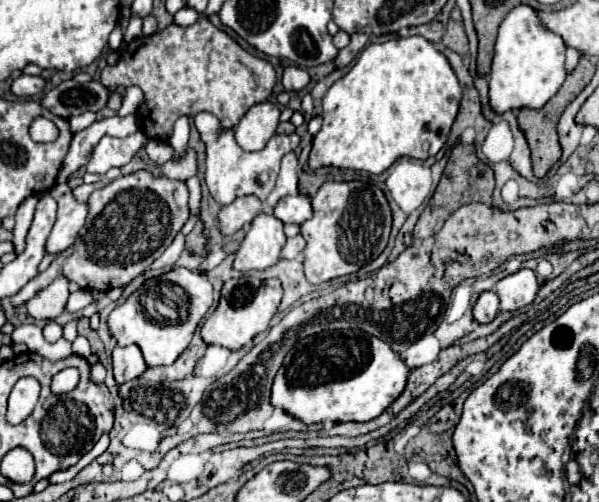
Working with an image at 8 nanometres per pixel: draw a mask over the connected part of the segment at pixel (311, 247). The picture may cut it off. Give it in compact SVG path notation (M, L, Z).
M326 181L312 197L312 209L312 219L304 221L300 231L306 239L304 273L310 283L324 283L334 277L356 273L386 249L392 209L380 187L362 181Z

